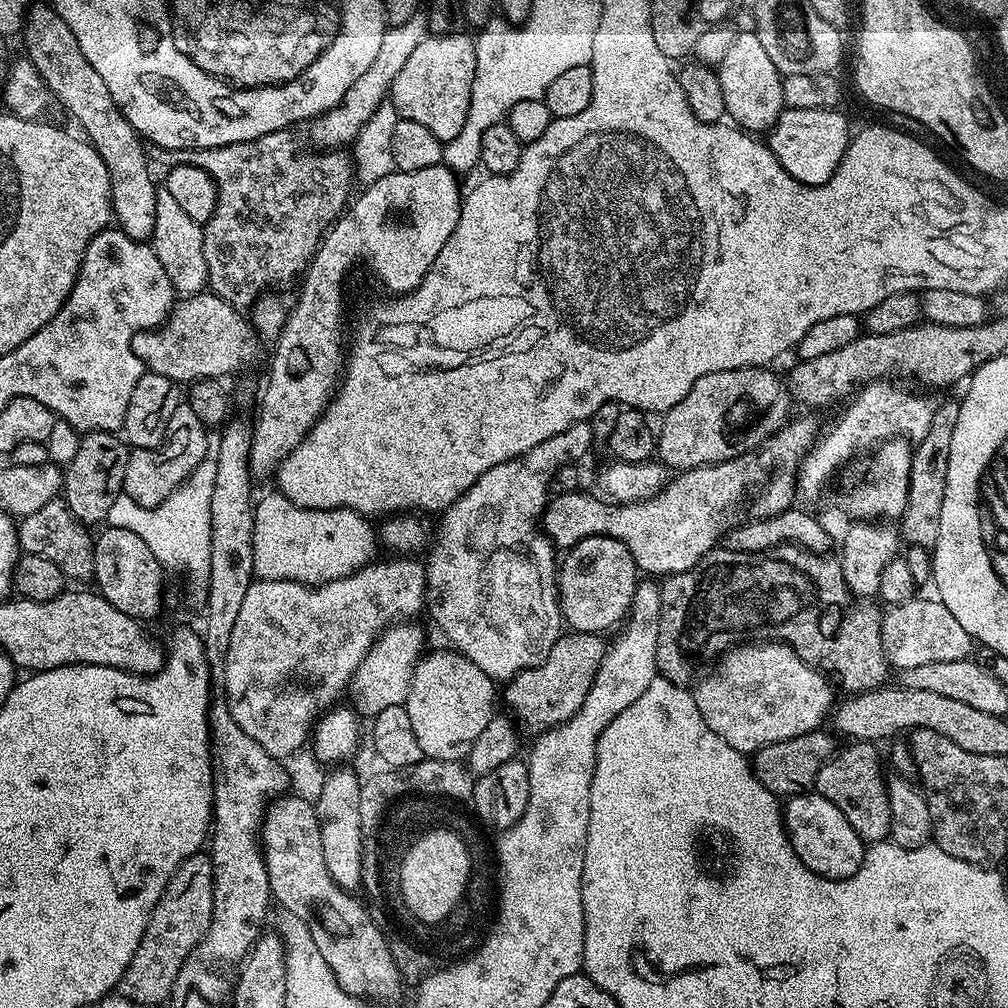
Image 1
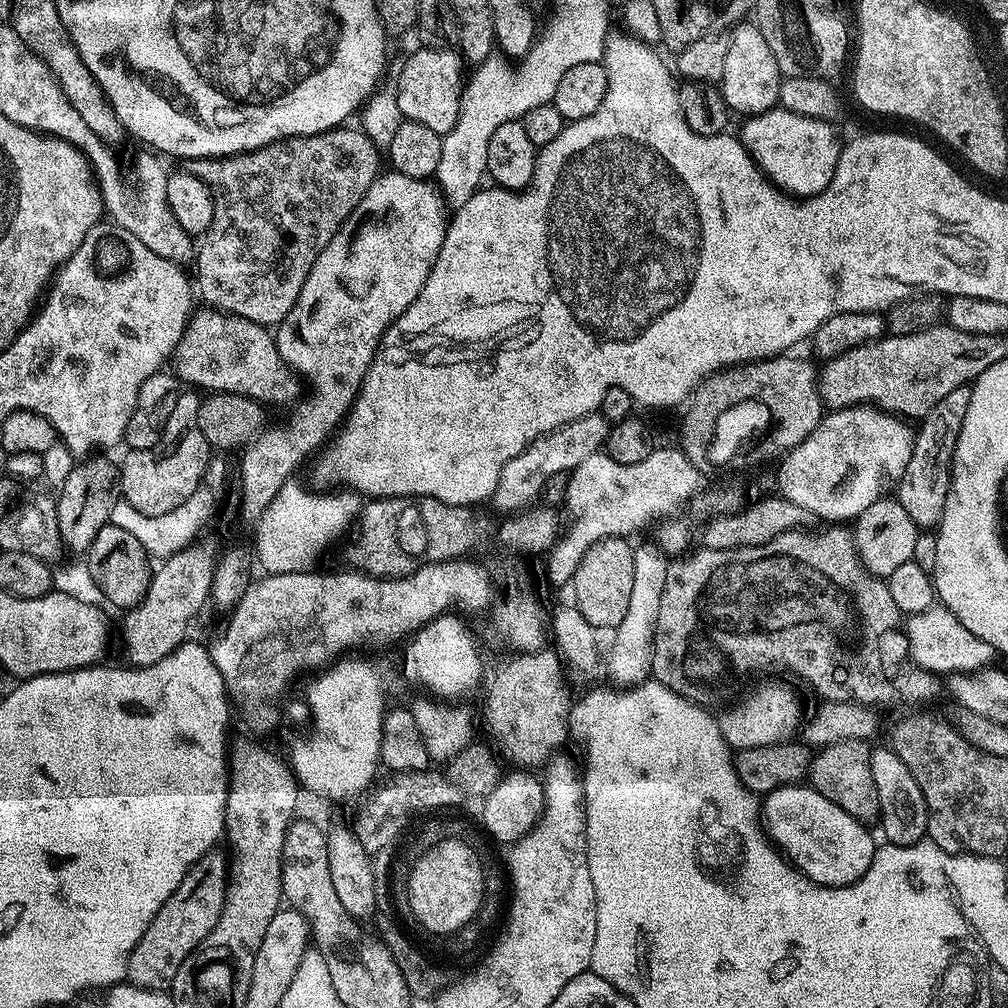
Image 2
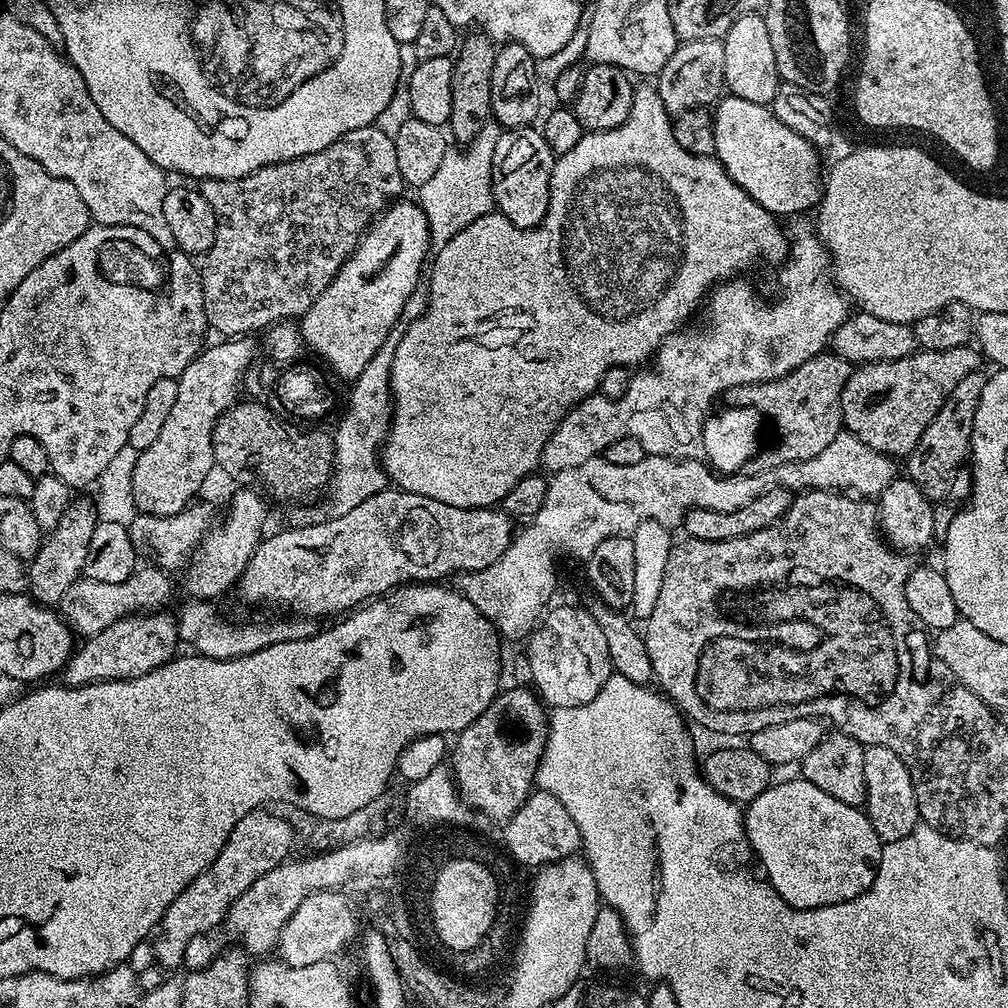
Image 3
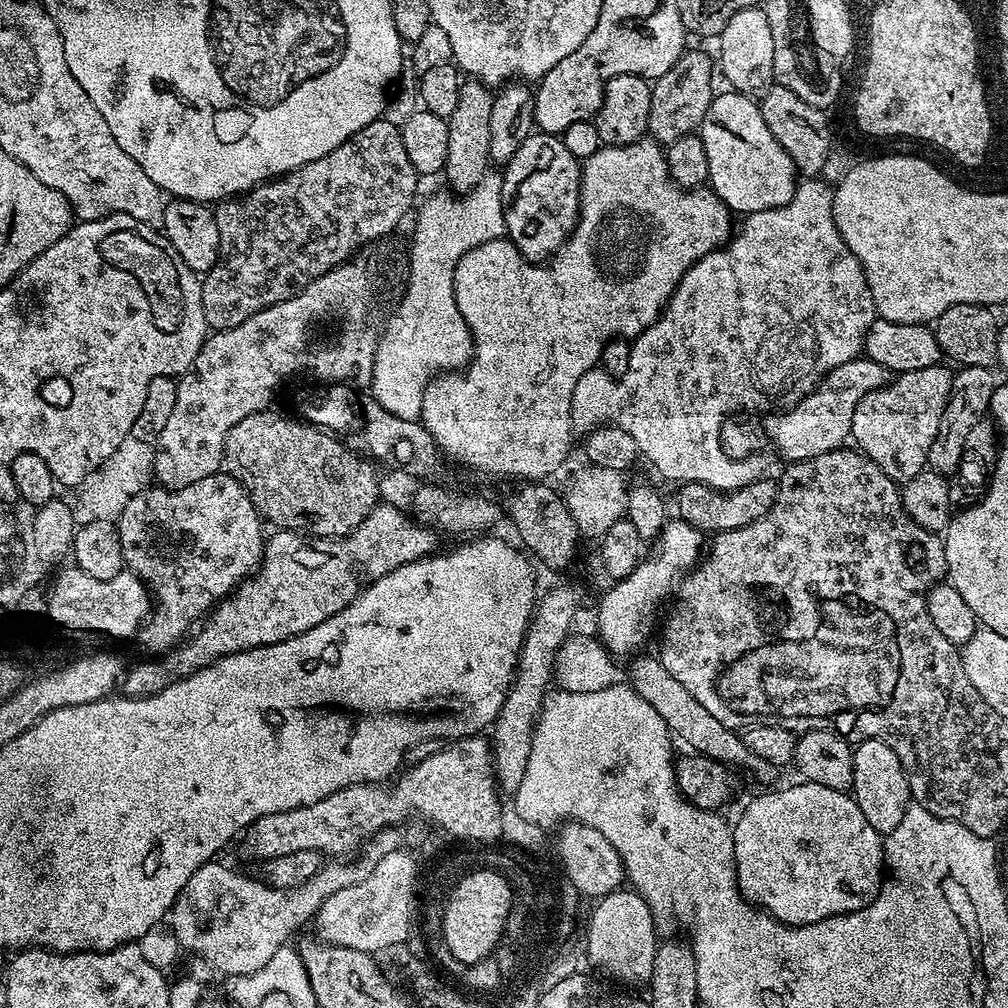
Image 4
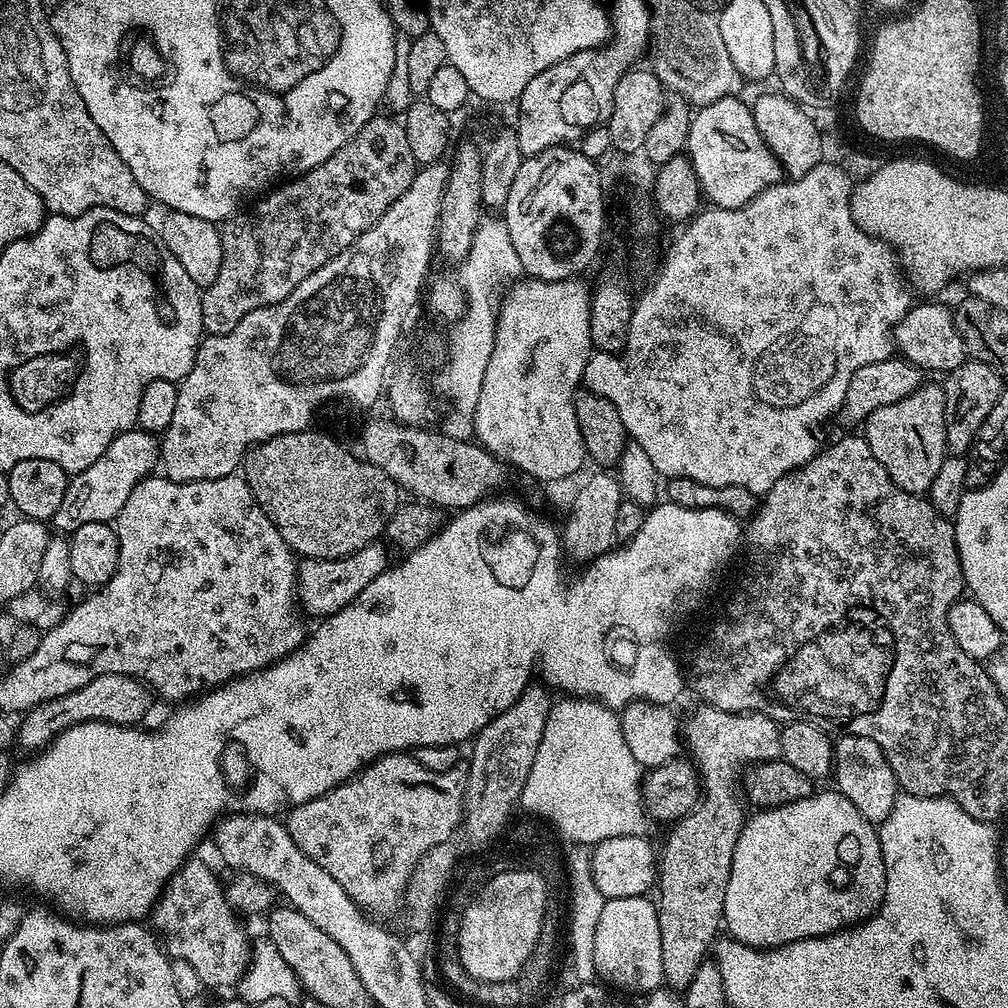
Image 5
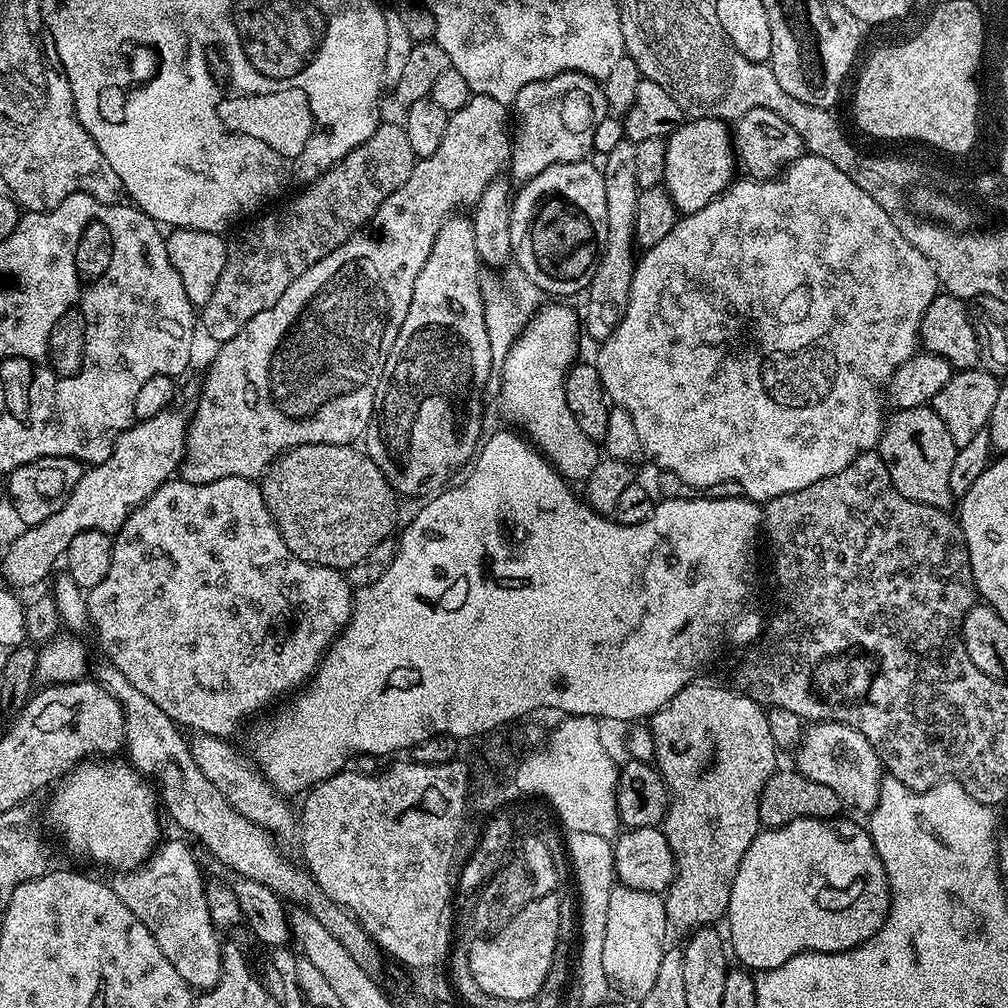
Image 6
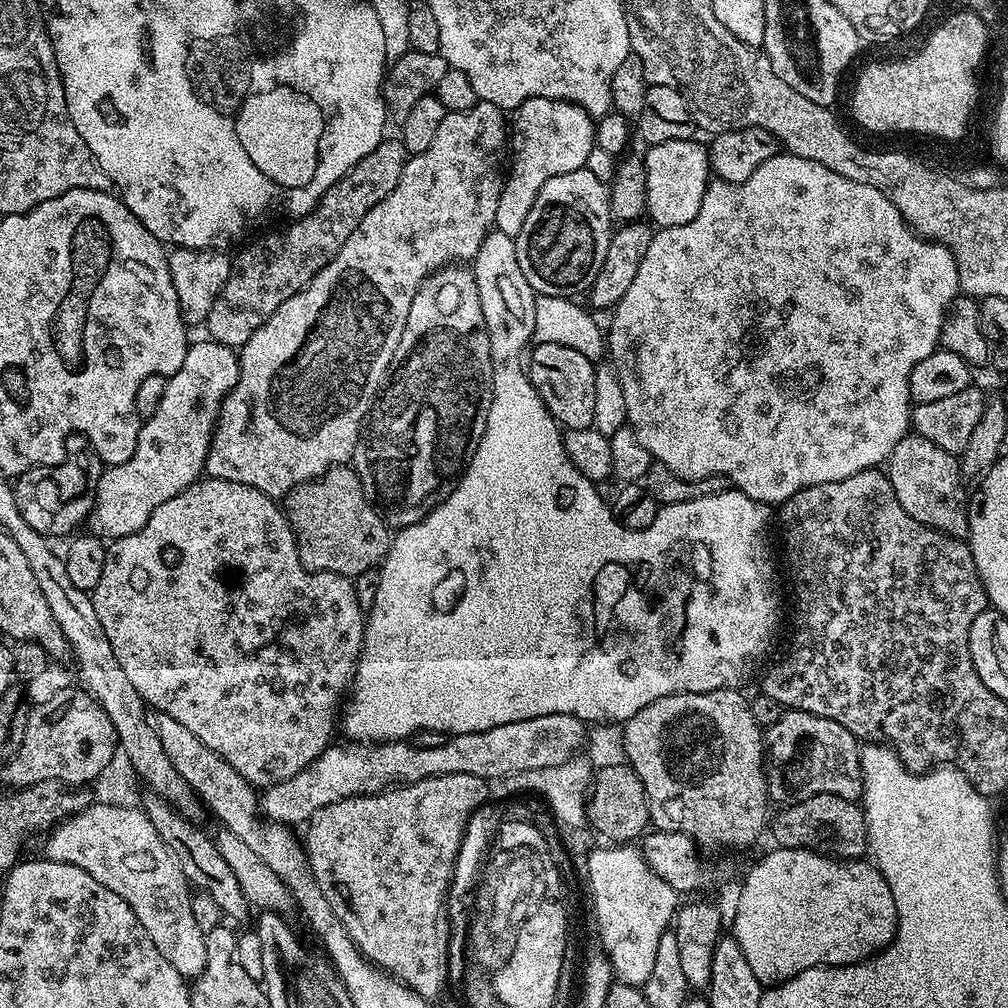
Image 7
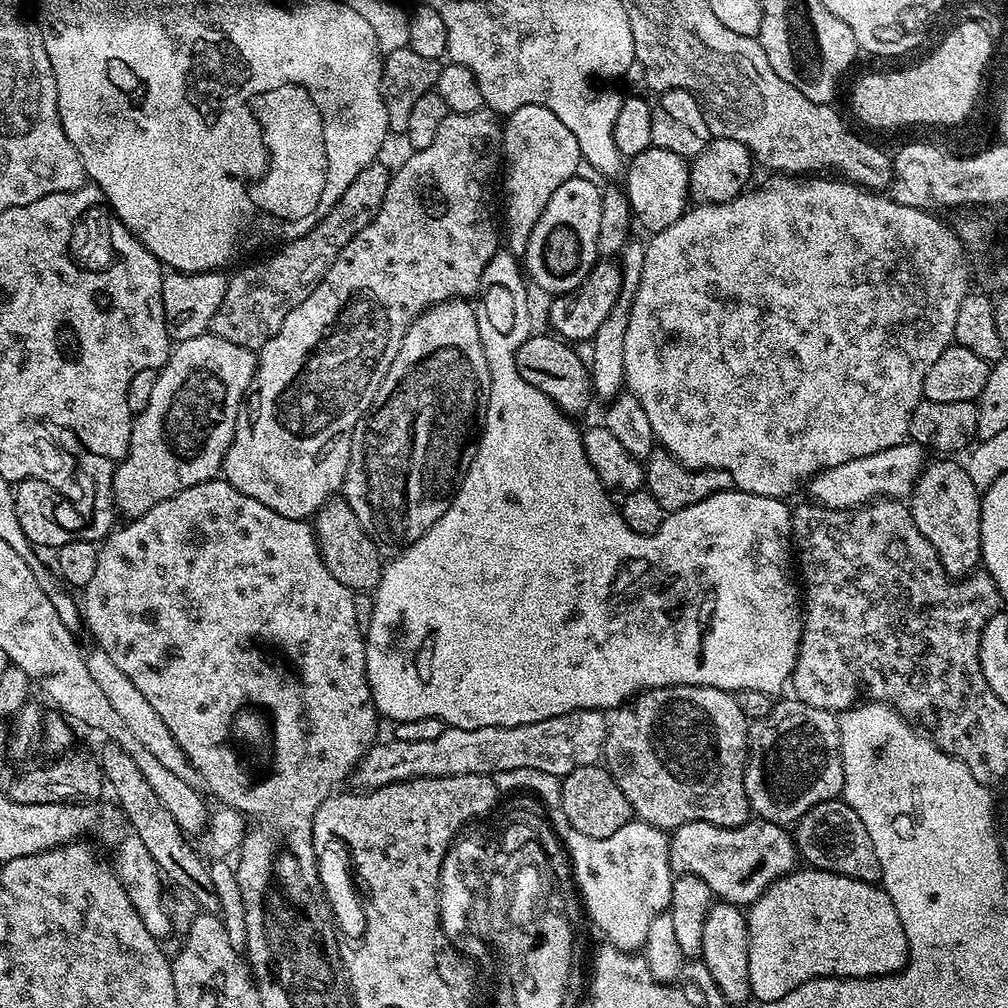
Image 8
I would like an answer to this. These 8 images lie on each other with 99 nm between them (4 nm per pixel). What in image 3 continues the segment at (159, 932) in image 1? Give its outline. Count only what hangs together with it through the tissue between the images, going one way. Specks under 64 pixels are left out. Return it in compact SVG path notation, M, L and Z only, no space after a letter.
M256 808L250 814L244 815L230 832L214 862L210 862L210 866L202 870L202 874L198 874L198 878L194 878L194 882L190 882L190 886L186 886L186 890L182 890L182 894L178 894L178 898L174 898L174 902L170 902L170 906L165 908L158 931L151 941L152 952L162 967L178 967L195 936L200 936L219 924L221 927L228 919L228 911L233 902L247 888L254 886L254 882L258 882L258 878L262 878L266 870L274 870L274 866L289 859L292 824L268 811L272 810Z

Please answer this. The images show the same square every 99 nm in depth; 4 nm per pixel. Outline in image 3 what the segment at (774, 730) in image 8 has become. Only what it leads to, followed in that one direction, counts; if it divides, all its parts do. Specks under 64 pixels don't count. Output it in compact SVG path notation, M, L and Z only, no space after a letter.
M867 745L864 750L866 766L866 798L864 804L870 822L884 844L898 842L898 838L906 838L921 823L918 810L918 798L914 794L914 782L910 782L910 770L886 746Z

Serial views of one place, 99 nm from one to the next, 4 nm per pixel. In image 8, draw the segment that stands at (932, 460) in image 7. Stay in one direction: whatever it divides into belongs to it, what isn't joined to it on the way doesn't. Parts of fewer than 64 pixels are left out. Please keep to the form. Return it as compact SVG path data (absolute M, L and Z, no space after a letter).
M936 458L936 461L925 463L924 469L920 471L920 477L916 479L916 485L912 488L910 497L910 511L914 518L914 526L922 530L922 538L934 546L942 566L953 578L967 576L968 573L977 571L981 563L980 547L980 498L981 489L971 481L967 467L963 463L955 464L952 458Z

